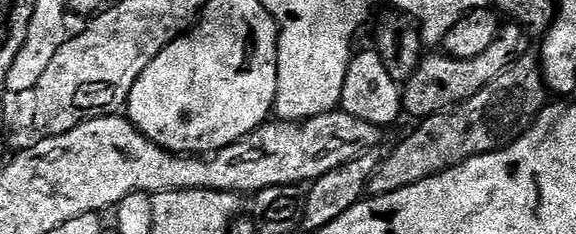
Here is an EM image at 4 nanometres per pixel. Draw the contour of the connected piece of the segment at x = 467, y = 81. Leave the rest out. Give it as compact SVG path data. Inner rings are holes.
M510 21L503 26L498 39L492 41L492 49L488 49L488 53L480 53L480 57L454 59L445 53L427 54L416 69L416 73L412 73L412 77L402 87L403 112L407 116L410 114L414 121L421 121L433 115L439 115L442 111L449 111L450 108L463 103L465 99L480 93L480 89L496 81L500 73L516 65L520 57L531 54L530 39L526 35L529 35L527 28Z

